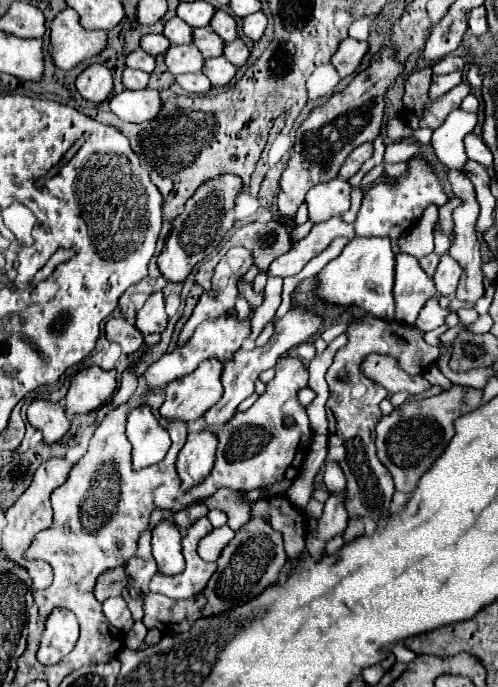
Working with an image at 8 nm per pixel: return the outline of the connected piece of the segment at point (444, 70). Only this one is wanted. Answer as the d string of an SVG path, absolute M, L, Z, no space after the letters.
M451 54L441 58L437 64L433 64L435 74L451 74L451 72L457 72L457 70L463 70L463 68L465 68L465 60L451 56Z

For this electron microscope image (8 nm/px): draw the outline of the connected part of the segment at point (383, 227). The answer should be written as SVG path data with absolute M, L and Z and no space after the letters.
M419 156L411 158L409 172L405 176L399 176L393 186L385 184L385 180L383 180L365 192L361 210L359 210L357 220L355 220L355 232L357 232L357 236L361 237L381 236L389 238L393 253L397 255L399 252L398 240L401 233L421 218L423 210L431 202L437 206L443 206L447 202L447 194L443 192L439 178L437 178L435 170L429 166L429 162L419 158Z

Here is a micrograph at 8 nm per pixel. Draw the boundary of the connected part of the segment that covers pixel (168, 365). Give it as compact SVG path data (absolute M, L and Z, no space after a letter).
M221 317L221 320L207 320L207 322L203 322L203 324L195 330L193 338L191 338L185 346L177 348L175 352L167 352L163 358L159 358L155 364L151 364L151 366L147 368L147 372L143 374L145 386L147 386L149 390L167 386L167 384L173 382L173 380L191 374L191 372L193 372L201 362L205 362L205 360L211 360L211 358L223 360L223 356L225 356L227 352L237 352L237 350L241 348L243 340L245 340L245 338L249 336L249 332L251 332L251 326L249 326L249 324L251 324L249 320L239 322L237 317Z

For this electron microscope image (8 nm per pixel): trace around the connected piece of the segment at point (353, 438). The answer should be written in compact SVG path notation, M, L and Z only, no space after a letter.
M363 316L349 322L345 334L349 342L335 354L335 360L327 372L331 396L325 404L329 420L329 450L325 462L337 462L347 478L345 510L349 518L373 518L377 526L381 526L391 516L389 504L395 492L393 478L389 470L379 462L373 444L373 430L381 418L379 402L385 398L385 390L365 378L359 368L367 354L383 352L399 358L401 368L410 376L417 376L423 374L439 358L439 348L427 344L423 340L423 332L415 326L397 324L397 320L381 320L377 316Z

